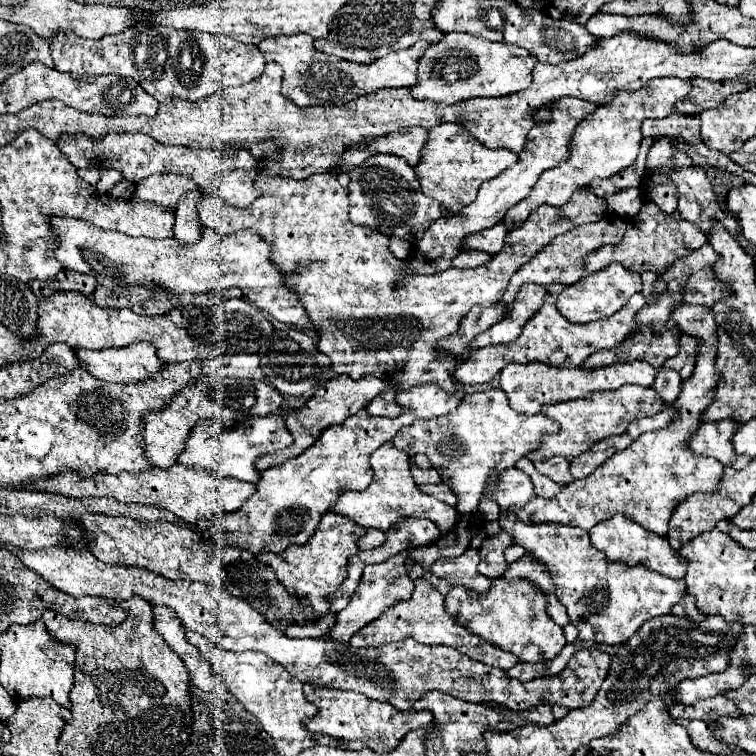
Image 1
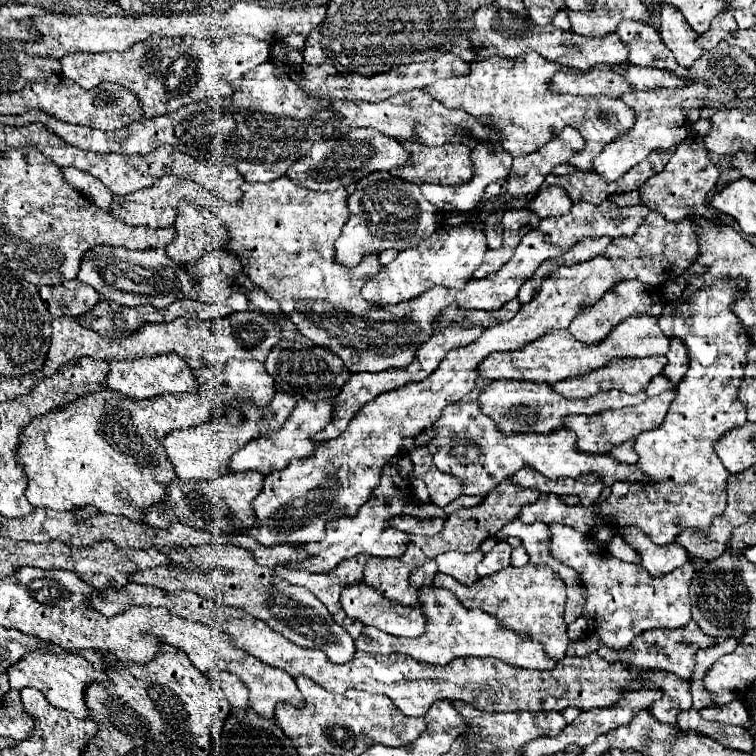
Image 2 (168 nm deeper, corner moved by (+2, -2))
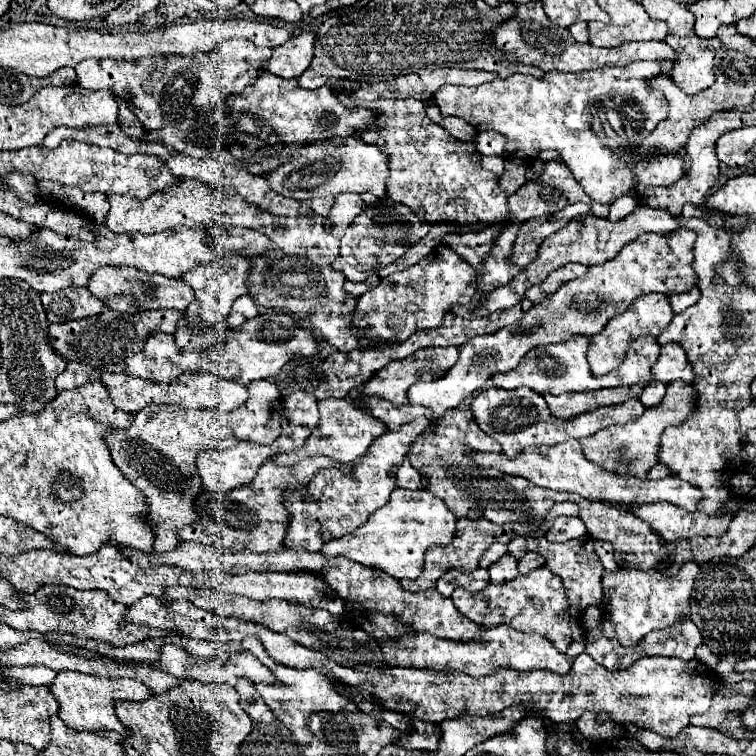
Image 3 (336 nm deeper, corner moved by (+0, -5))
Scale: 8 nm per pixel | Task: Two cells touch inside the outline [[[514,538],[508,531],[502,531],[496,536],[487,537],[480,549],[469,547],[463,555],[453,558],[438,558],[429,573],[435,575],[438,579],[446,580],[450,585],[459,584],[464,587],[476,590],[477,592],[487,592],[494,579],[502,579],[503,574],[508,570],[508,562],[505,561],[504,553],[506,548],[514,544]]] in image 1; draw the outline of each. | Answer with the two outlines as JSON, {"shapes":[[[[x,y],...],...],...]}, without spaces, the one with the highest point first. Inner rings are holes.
{"shapes":[[[[502,531],[496,536],[487,537],[479,549],[480,564],[478,570],[480,574],[494,579],[502,579],[503,574],[508,570],[508,562],[505,561],[504,553],[506,548],[514,544],[514,538],[508,531]]],[[[469,547],[461,556],[438,558],[431,565],[429,573],[446,580],[450,585],[459,584],[480,593],[487,592],[493,580],[480,574],[479,564],[479,549]]]]}

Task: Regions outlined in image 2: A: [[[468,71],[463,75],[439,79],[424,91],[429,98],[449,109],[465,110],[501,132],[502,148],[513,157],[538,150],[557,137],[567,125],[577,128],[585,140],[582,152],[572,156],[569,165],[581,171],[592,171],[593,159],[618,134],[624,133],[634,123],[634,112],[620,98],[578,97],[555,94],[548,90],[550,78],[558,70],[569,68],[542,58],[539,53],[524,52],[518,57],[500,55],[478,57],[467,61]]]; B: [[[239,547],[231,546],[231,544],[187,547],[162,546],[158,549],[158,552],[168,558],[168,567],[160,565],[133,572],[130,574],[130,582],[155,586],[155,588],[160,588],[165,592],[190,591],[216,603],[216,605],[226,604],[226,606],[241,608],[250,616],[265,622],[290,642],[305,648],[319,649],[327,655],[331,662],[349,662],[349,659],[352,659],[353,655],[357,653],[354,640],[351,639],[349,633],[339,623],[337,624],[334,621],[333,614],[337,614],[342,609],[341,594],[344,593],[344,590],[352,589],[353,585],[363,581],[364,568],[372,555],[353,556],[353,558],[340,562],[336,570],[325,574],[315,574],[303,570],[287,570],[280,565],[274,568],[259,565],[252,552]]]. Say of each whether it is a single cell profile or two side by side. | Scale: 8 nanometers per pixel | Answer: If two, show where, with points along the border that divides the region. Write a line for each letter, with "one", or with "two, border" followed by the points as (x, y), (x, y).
A: one
B: two, border (272, 568), (275, 573), (286, 581), (308, 589), (332, 615)

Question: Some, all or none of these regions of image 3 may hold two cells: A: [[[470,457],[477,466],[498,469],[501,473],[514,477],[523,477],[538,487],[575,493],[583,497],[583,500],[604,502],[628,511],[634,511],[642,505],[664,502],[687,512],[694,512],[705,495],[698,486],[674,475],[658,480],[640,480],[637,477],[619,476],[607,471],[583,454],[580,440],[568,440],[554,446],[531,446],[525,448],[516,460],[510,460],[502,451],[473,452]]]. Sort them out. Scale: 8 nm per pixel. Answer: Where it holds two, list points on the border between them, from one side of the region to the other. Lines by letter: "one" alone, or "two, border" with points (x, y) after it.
A: one

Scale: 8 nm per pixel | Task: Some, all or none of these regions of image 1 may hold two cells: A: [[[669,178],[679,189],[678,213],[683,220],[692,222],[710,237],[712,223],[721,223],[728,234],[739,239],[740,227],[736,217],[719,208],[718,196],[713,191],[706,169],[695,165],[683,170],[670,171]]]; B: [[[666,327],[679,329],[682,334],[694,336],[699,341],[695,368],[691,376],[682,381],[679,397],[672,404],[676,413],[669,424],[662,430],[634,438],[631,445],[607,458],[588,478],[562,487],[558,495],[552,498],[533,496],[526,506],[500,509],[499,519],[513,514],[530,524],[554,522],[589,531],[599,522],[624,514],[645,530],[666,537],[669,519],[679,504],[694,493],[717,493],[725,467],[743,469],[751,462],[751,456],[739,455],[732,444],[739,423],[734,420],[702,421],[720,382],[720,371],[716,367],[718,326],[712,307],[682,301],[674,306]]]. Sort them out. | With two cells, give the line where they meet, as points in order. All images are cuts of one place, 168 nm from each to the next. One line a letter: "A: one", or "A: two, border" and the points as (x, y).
A: one
B: two, border (703, 422), (690, 437), (690, 449), (694, 453), (715, 457), (726, 466)

